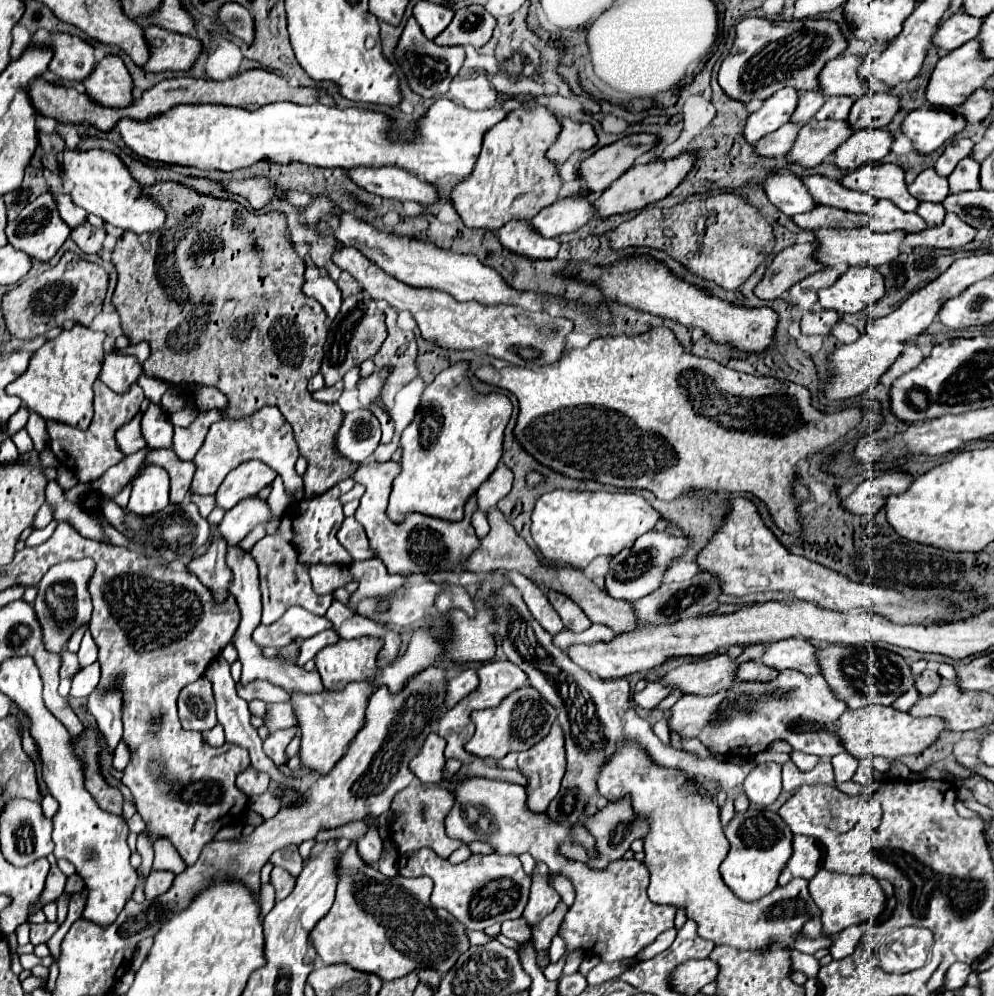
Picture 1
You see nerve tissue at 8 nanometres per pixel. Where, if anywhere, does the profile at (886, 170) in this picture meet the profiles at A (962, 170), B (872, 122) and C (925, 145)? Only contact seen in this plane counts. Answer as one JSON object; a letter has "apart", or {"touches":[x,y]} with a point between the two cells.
{"A":"apart","B":"apart","C":"apart"}

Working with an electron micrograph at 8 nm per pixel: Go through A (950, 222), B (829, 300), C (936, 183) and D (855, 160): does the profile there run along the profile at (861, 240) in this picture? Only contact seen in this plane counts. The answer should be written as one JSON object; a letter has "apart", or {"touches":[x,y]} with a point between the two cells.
{"A":{"touches":[903,241]},"B":{"touches":[863,266]},"C":"apart","D":"apart"}

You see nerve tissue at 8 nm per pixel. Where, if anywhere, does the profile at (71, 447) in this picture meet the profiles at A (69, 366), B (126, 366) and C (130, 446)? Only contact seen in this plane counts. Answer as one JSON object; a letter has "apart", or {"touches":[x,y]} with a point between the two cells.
{"A":{"touches":[91,417]},"B":{"touches":[111,388]},"C":{"touches":[116,435]}}

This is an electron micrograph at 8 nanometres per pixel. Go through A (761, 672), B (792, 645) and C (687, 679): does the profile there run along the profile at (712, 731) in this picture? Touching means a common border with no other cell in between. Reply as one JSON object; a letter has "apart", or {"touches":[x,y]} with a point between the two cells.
{"A":{"touches":[760,680]},"B":{"touches":[801,671]},"C":{"touches":[711,693]}}

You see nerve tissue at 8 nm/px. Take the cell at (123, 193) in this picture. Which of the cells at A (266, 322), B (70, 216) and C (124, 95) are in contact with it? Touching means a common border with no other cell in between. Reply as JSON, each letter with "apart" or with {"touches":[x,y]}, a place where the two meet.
{"A":{"touches":[161,206]},"B":{"touches":[77,204]},"C":"apart"}

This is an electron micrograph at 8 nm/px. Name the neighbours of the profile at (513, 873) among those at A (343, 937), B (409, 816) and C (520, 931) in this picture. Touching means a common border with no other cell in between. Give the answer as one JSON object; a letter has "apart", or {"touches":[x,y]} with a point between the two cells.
{"A":{"touches":[430,900]},"B":{"touches":[426,847]},"C":{"touches":[511,919]}}

